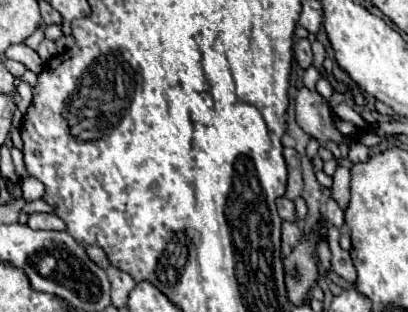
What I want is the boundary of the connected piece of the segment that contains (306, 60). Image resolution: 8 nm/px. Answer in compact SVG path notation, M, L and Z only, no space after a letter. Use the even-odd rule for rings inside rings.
M308 39L296 41L296 45L294 45L294 57L296 57L296 61L298 61L298 65L302 69L308 69L312 65L312 49L310 49Z

